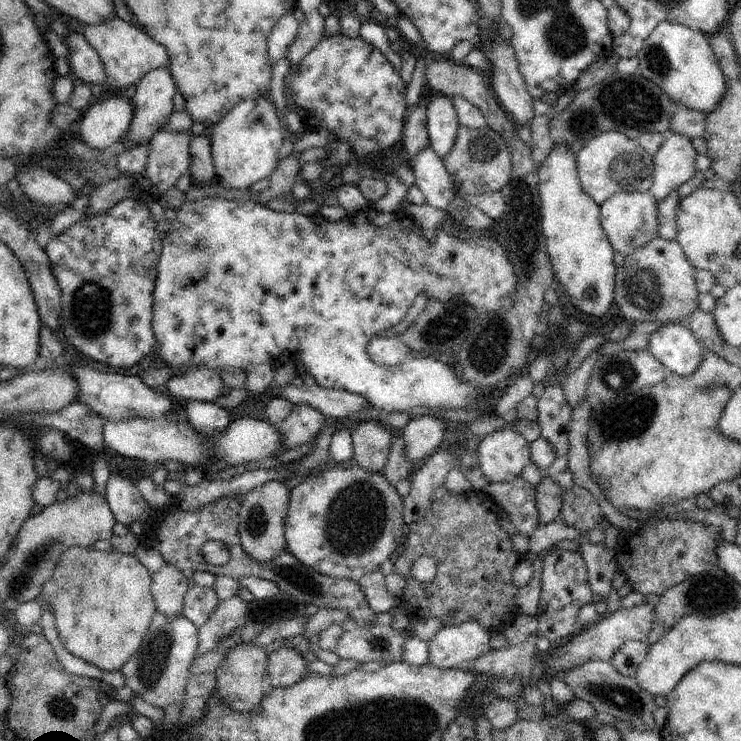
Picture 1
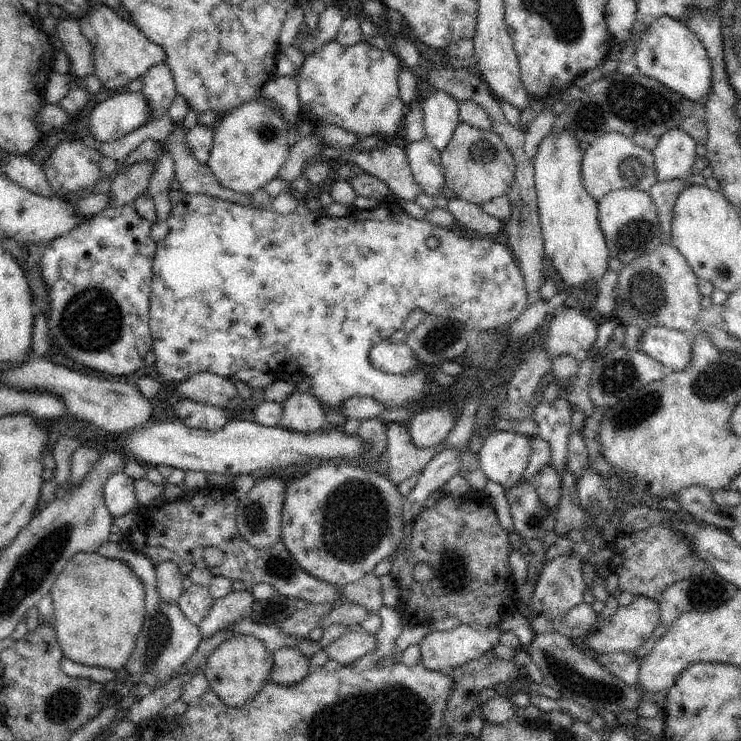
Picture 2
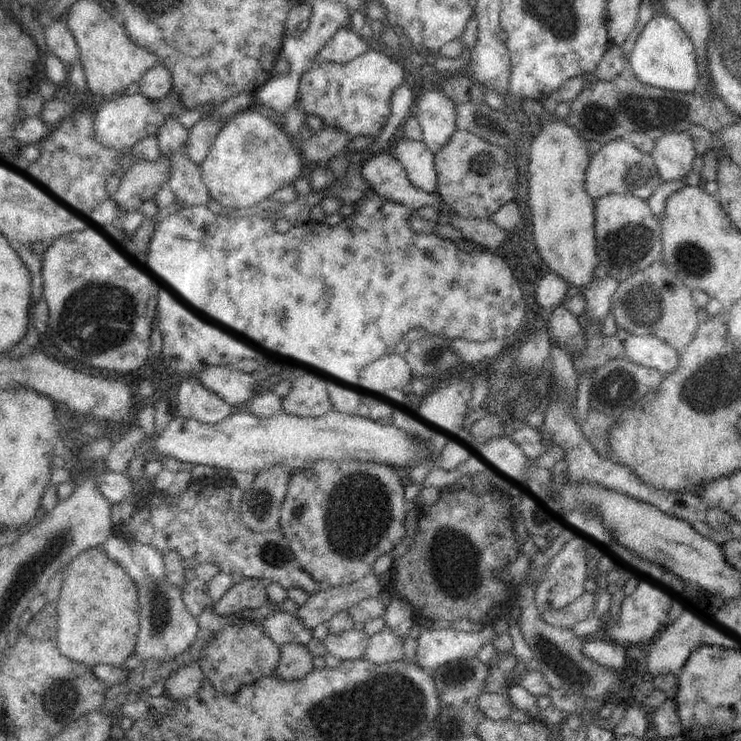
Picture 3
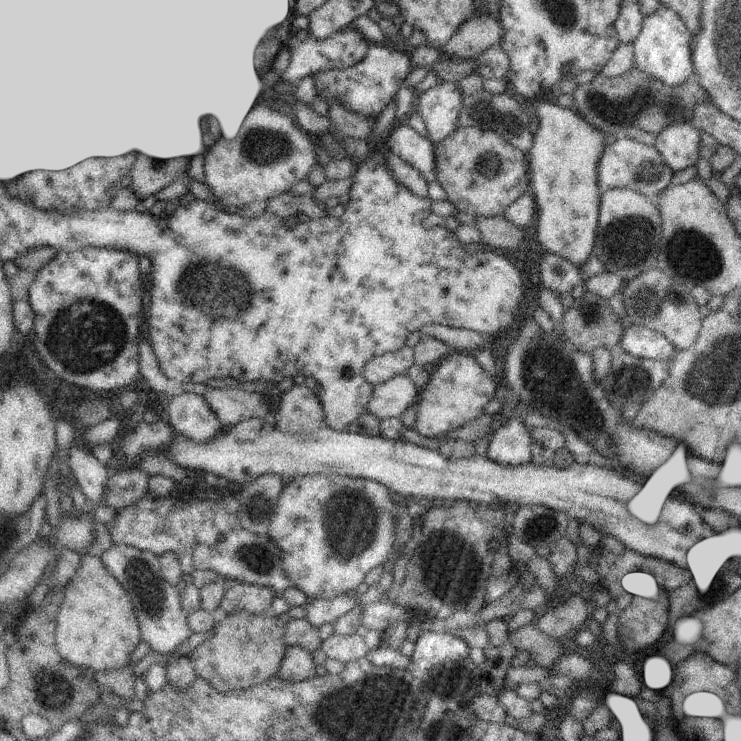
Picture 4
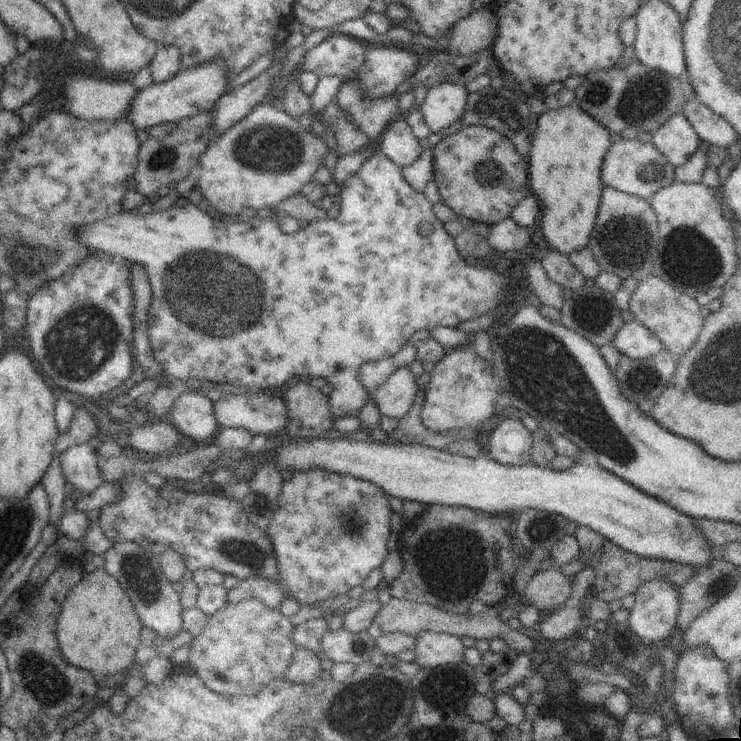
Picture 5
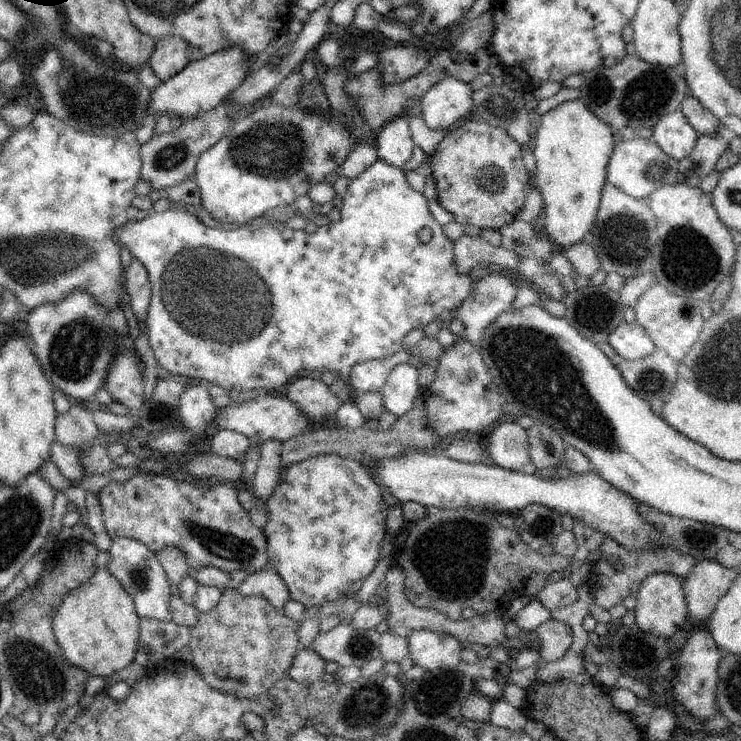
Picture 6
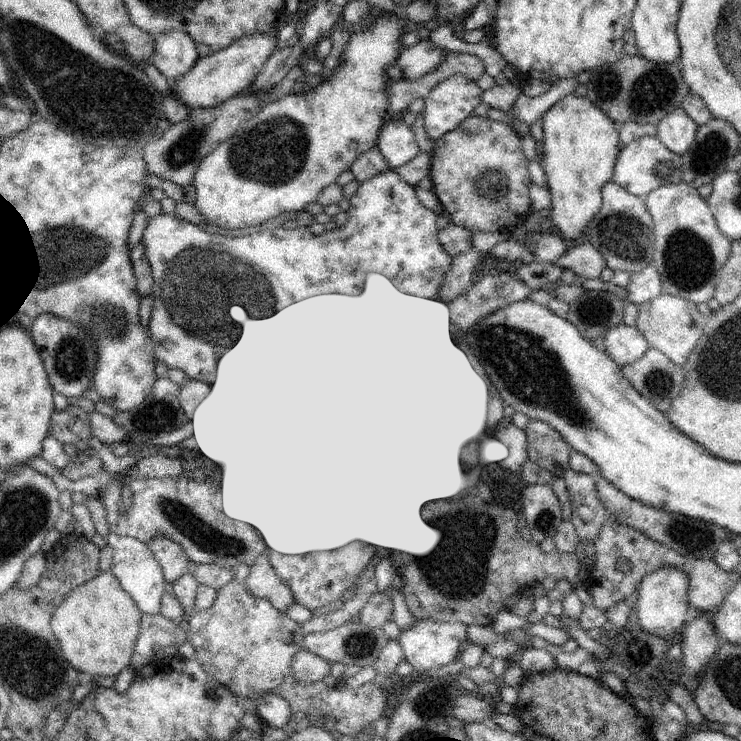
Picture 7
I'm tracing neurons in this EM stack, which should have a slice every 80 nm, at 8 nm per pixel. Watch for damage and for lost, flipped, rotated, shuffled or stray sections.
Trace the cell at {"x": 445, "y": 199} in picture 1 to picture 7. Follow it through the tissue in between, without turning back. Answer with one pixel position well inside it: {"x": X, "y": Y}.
{"x": 396, "y": 142}

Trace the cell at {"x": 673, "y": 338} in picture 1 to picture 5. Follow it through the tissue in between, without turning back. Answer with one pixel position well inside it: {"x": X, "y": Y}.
{"x": 634, "y": 340}

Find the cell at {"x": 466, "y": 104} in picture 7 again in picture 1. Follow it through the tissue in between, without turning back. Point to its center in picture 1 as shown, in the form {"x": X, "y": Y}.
{"x": 442, "y": 121}

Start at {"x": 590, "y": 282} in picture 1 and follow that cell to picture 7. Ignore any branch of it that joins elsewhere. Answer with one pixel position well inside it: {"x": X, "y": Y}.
{"x": 580, "y": 142}

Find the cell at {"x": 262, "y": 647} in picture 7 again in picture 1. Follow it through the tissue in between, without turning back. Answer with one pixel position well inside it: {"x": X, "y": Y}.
{"x": 241, "y": 677}

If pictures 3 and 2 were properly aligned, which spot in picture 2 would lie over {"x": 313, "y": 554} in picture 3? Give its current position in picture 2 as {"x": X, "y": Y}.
{"x": 309, "y": 560}

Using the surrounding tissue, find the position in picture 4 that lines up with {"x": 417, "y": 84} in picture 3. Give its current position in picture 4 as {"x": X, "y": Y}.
{"x": 420, "y": 79}

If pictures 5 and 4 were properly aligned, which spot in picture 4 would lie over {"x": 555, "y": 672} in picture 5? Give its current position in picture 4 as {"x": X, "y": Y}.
{"x": 555, "y": 672}

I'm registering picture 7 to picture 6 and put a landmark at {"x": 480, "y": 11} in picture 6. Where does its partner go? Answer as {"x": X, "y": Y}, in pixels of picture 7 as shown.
{"x": 480, "y": 11}

